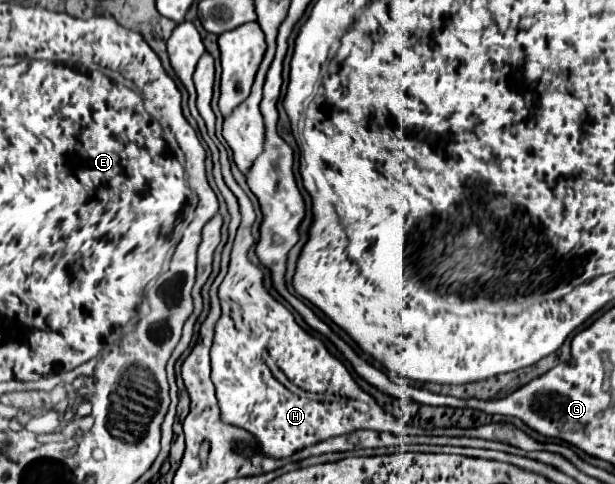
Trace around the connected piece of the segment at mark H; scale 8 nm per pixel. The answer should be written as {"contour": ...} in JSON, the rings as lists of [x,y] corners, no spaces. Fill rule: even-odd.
{"contour":[[[208,52],[196,66],[194,84],[198,92],[198,112],[208,126],[210,138],[220,148],[222,176],[238,198],[242,214],[242,222],[232,246],[230,270],[218,290],[222,316],[216,322],[214,344],[210,350],[211,380],[216,386],[222,422],[248,430],[256,438],[260,452],[264,452],[268,458],[290,458],[292,454],[314,446],[316,442],[342,436],[352,430],[387,431],[398,436],[420,434],[420,428],[402,424],[400,418],[382,410],[376,400],[356,384],[348,368],[330,354],[324,342],[300,328],[292,312],[264,288],[262,270],[248,260],[248,248],[254,244],[250,236],[250,226],[254,222],[252,202],[234,180],[228,152],[214,132],[216,116],[210,106],[214,86],[214,58]],[[266,356],[274,362],[282,376],[274,374],[274,368],[268,364]],[[356,402],[364,402],[368,410],[358,410]]]}

